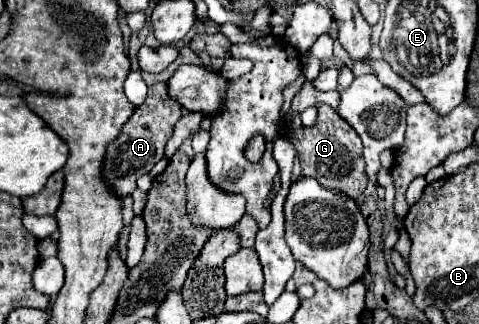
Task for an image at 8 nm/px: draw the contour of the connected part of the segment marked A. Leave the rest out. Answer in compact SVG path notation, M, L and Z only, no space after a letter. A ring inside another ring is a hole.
M157 82L149 88L147 100L135 108L133 116L129 118L129 122L123 126L121 134L117 136L115 142L109 144L107 148L107 156L105 156L105 166L103 166L103 176L107 180L107 184L121 196L125 198L127 194L131 194L137 184L135 180L143 174L147 174L161 158L163 158L163 150L167 140L173 134L173 126L175 122L181 118L181 106L169 98L167 94L167 84Z

